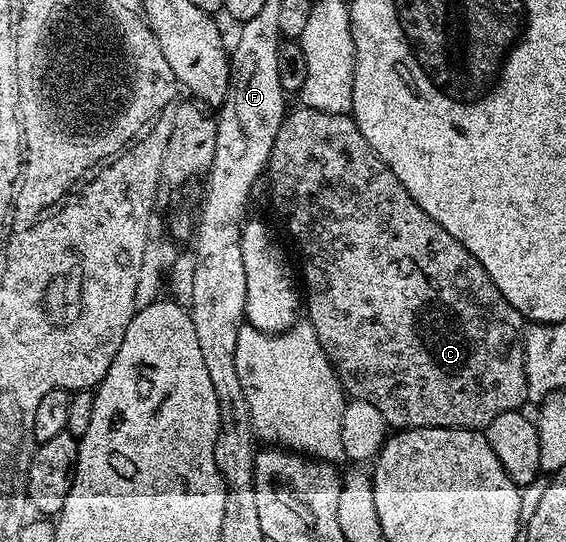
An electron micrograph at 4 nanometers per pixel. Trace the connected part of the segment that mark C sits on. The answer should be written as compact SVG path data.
M296 107L296 112L288 111L281 122L281 128L273 142L271 159L267 163L266 175L271 175L271 204L277 215L283 219L289 235L295 239L295 248L299 251L299 264L303 267L301 284L305 289L305 316L316 332L317 341L335 368L343 391L352 400L364 400L381 412L385 422L395 430L405 428L473 428L486 429L497 414L522 409L523 400L528 399L525 362L523 361L523 334L525 317L516 310L497 290L487 271L401 186L397 174L381 162L381 158L365 142L365 134L355 125L354 119L347 114L322 112L316 108Z

